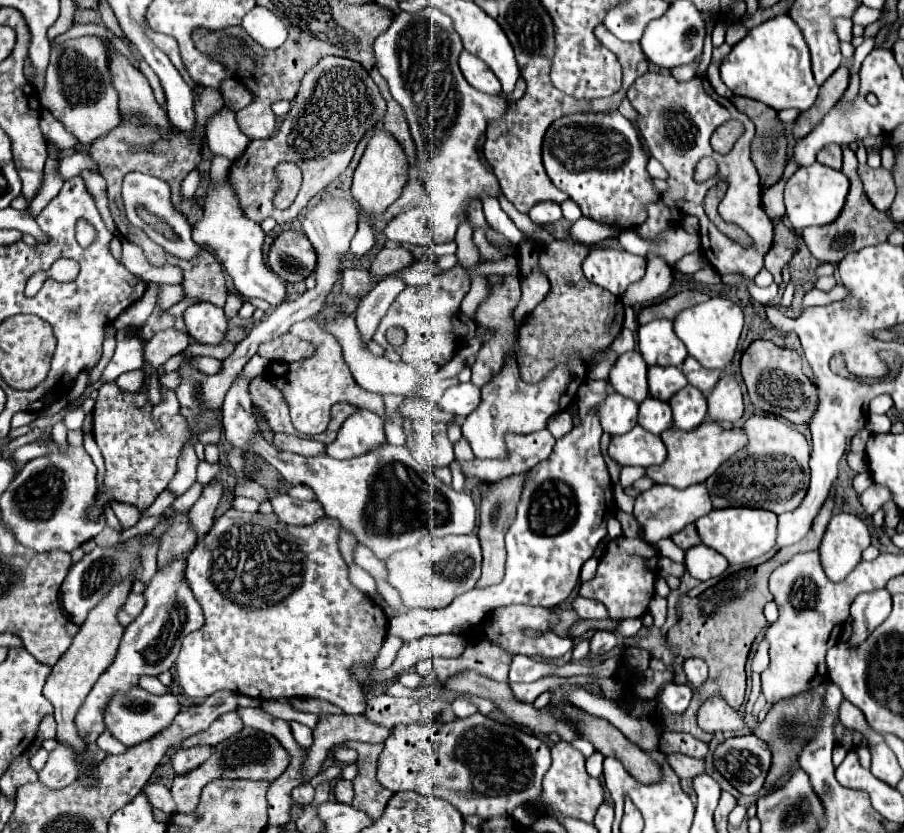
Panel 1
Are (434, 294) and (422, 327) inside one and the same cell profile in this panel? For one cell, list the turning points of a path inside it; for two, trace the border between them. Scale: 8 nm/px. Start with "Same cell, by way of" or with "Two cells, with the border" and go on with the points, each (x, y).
Same cell, by way of (416, 318)

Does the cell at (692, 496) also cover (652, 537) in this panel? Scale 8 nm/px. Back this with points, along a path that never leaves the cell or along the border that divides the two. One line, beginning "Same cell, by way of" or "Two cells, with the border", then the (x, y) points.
Same cell, by way of (673, 516)

